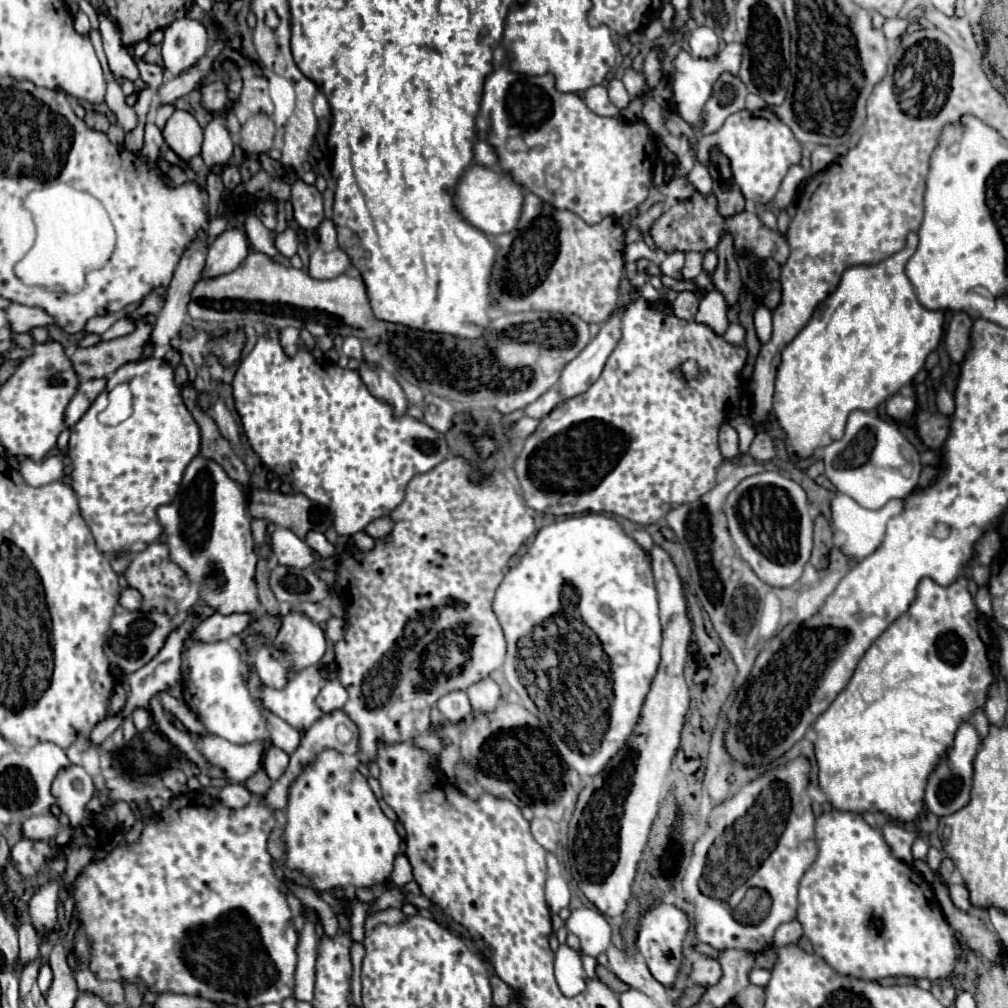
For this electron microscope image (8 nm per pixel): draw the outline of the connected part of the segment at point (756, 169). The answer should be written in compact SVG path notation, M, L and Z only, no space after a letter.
M743 109L739 113L733 113L731 117L727 117L717 133L703 137L698 151L706 153L706 166L714 146L719 147L729 157L735 183L739 185L743 197L757 205L769 203L775 197L789 167L801 161L801 143L795 141L791 129L787 129L787 125L783 125L783 121L779 121L779 117L775 117L771 109Z

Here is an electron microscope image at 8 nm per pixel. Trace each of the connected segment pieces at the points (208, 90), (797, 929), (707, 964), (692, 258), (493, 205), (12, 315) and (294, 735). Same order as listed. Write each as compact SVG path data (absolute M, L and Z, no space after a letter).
M209 83L201 87L203 107L209 111L221 111L227 105L227 83Z
M791 919L783 925L779 925L779 929L775 931L775 937L773 937L773 945L783 947L783 945L789 945L789 943L797 943L801 935L803 935L801 923L797 919Z
M701 955L693 963L693 973L691 973L691 983L695 985L715 985L721 979L721 965L715 957Z
M687 251L685 253L685 267L681 269L683 279L695 279L703 271L703 253Z
M471 163L467 167L467 171L463 173L455 189L455 207L459 209L463 219L489 237L497 237L501 233L515 229L521 217L523 199L525 199L523 187L515 183L509 173L503 173L499 169L491 169L479 163Z
M11 303L7 307L7 319L11 329L15 329L15 333L29 333L33 327L39 325L55 325L55 319L47 311L19 303Z
M267 713L267 729L269 729L271 745L283 749L285 753L291 755L299 747L301 733L297 729L293 729L291 725L287 725L283 719Z

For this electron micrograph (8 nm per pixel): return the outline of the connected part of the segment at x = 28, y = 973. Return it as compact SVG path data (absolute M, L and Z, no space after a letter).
M37 957L37 959L33 959L31 963L27 963L23 967L23 971L21 971L21 995L31 991L31 987L37 981L37 975L39 975L39 969L43 967L43 963L45 963L45 957Z

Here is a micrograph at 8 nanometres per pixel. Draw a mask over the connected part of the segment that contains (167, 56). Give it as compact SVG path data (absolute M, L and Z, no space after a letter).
M191 17L177 19L165 29L161 47L165 69L175 77L183 69L195 65L195 61L207 51L207 29L201 21Z

